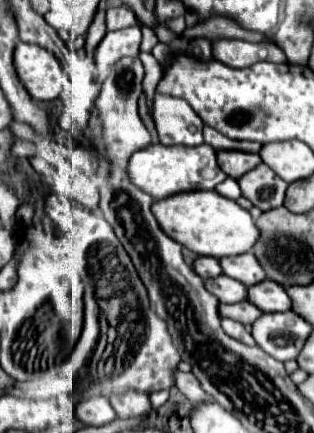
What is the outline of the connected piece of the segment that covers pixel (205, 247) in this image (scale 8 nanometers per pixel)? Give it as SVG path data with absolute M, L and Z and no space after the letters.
M215 190L181 192L175 196L167 196L163 200L157 200L151 210L155 212L155 220L159 220L159 226L163 228L163 232L167 232L167 236L201 256L223 258L245 254L259 238L259 230L251 214L243 210L235 200L229 200Z

